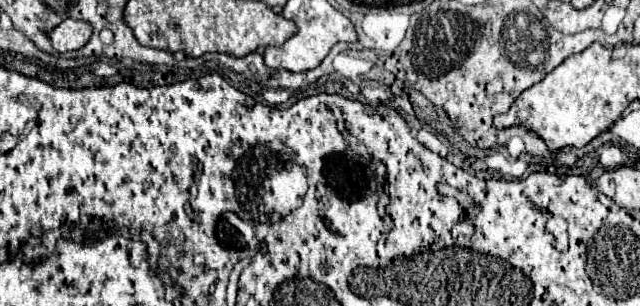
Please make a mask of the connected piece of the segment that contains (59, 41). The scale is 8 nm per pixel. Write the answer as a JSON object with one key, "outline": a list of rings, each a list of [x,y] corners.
{"outline":[[[63,20],[53,32],[51,32],[51,44],[57,52],[73,52],[83,48],[93,34],[93,26],[85,20]]]}

